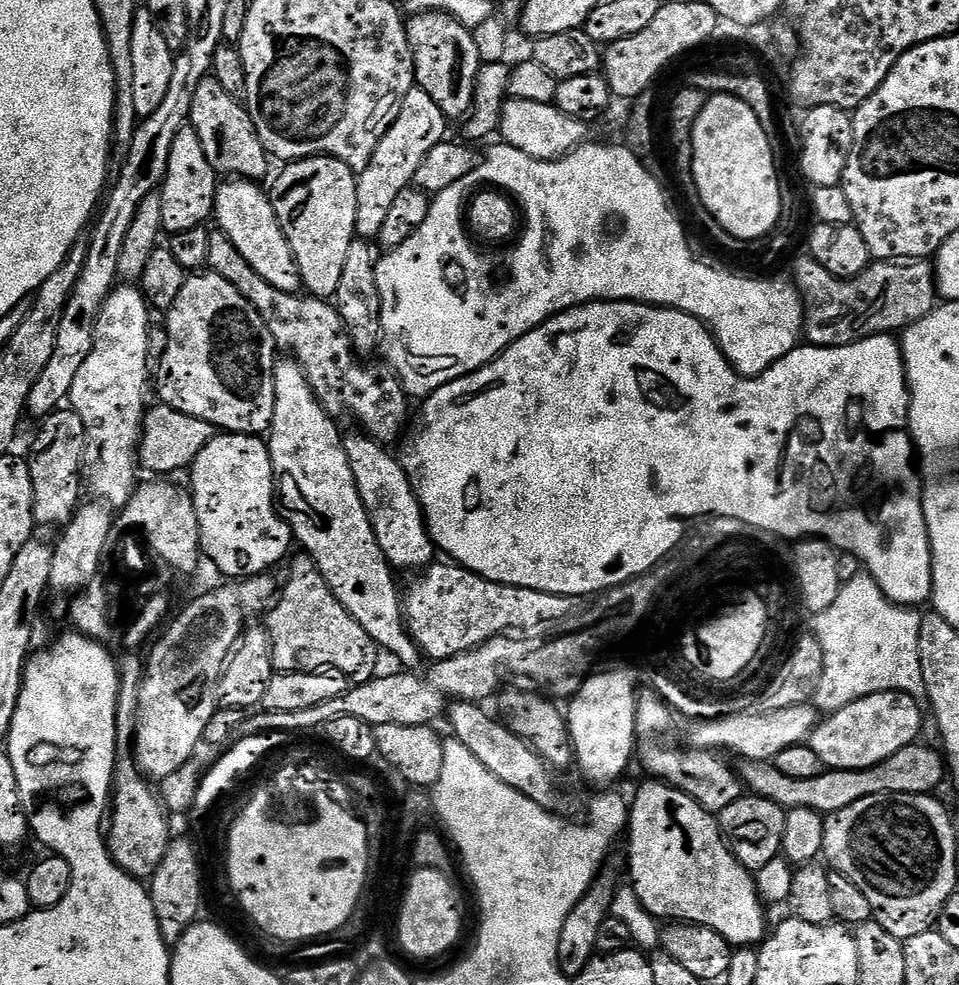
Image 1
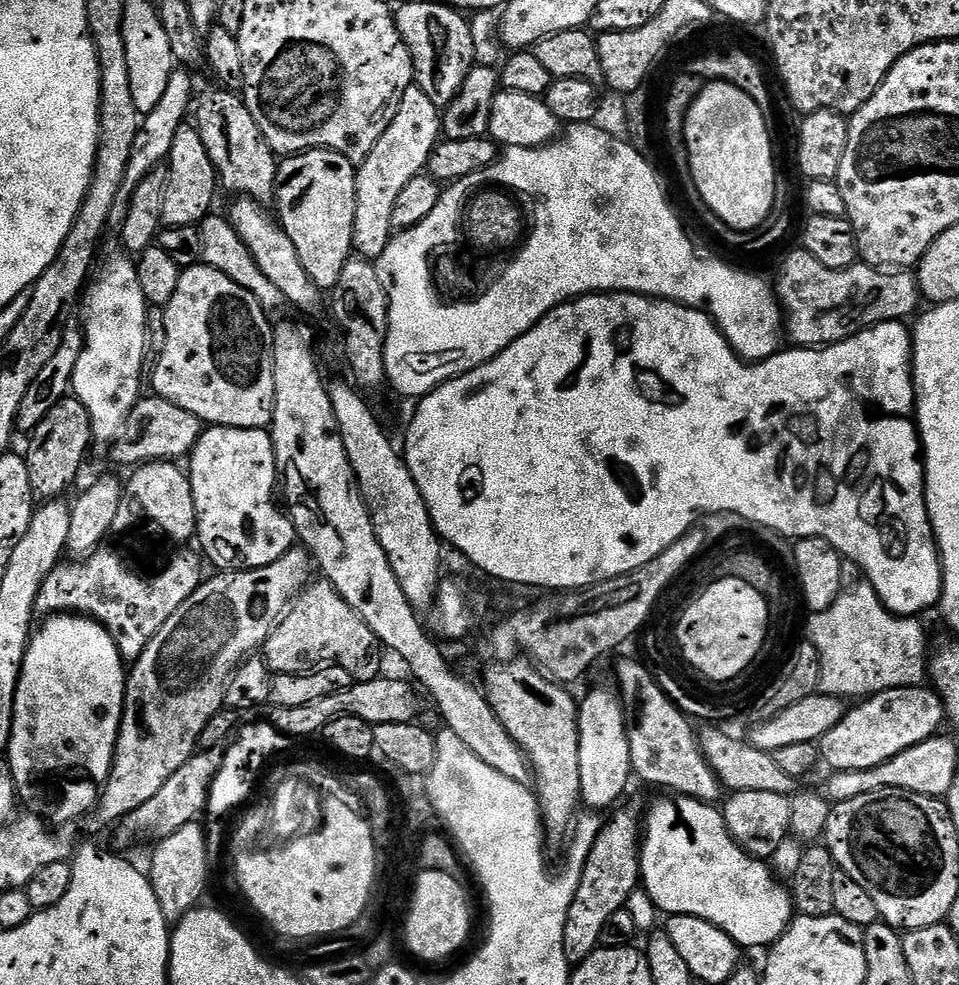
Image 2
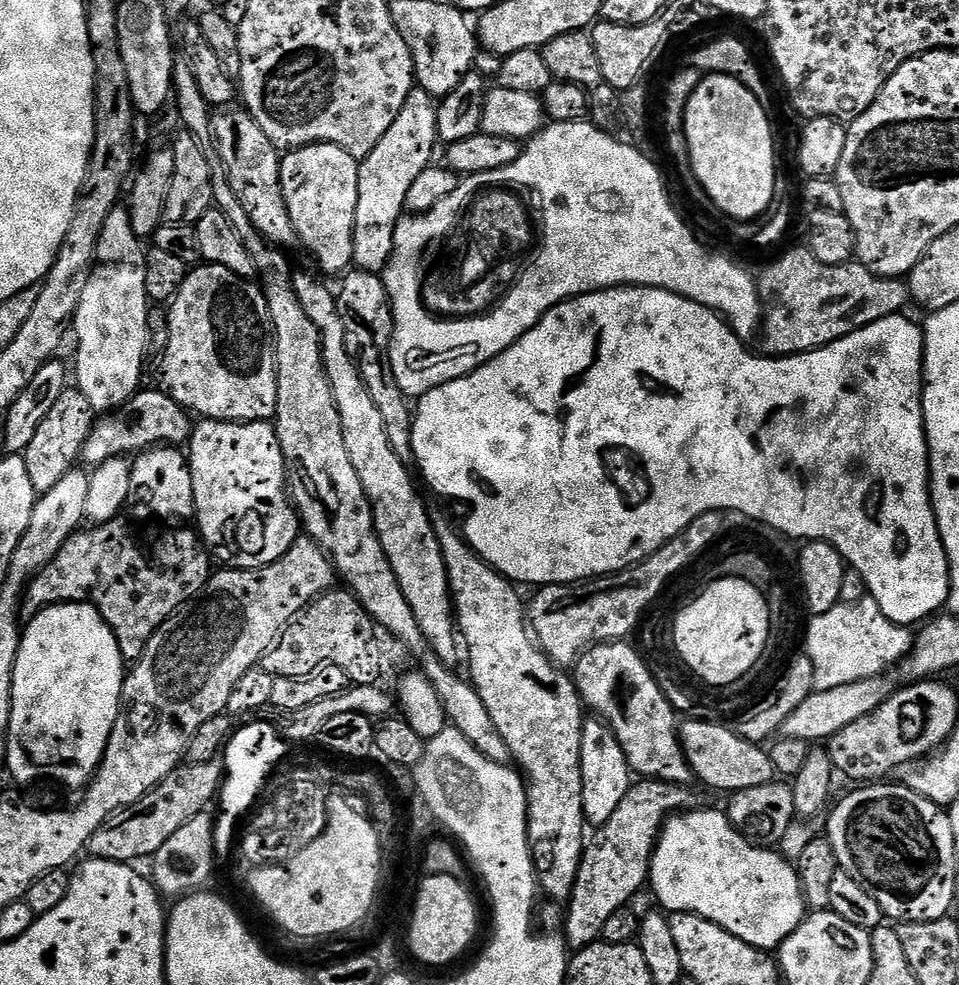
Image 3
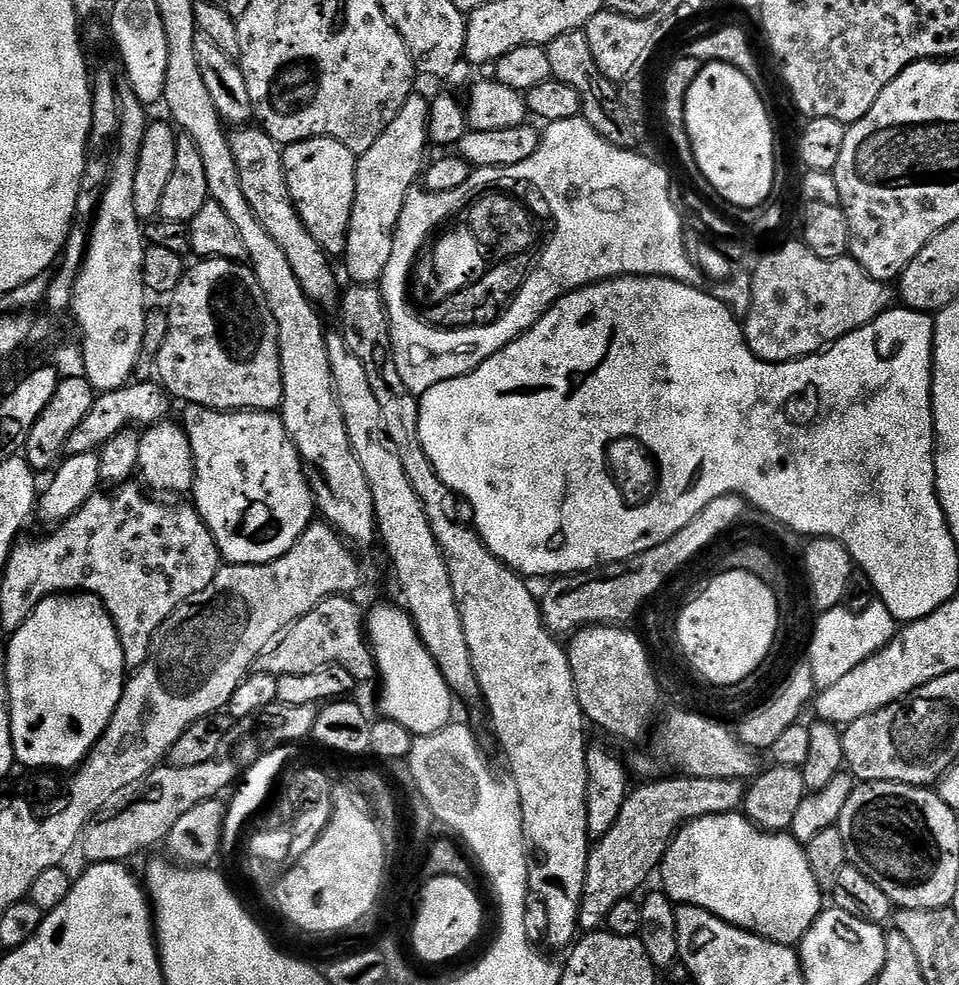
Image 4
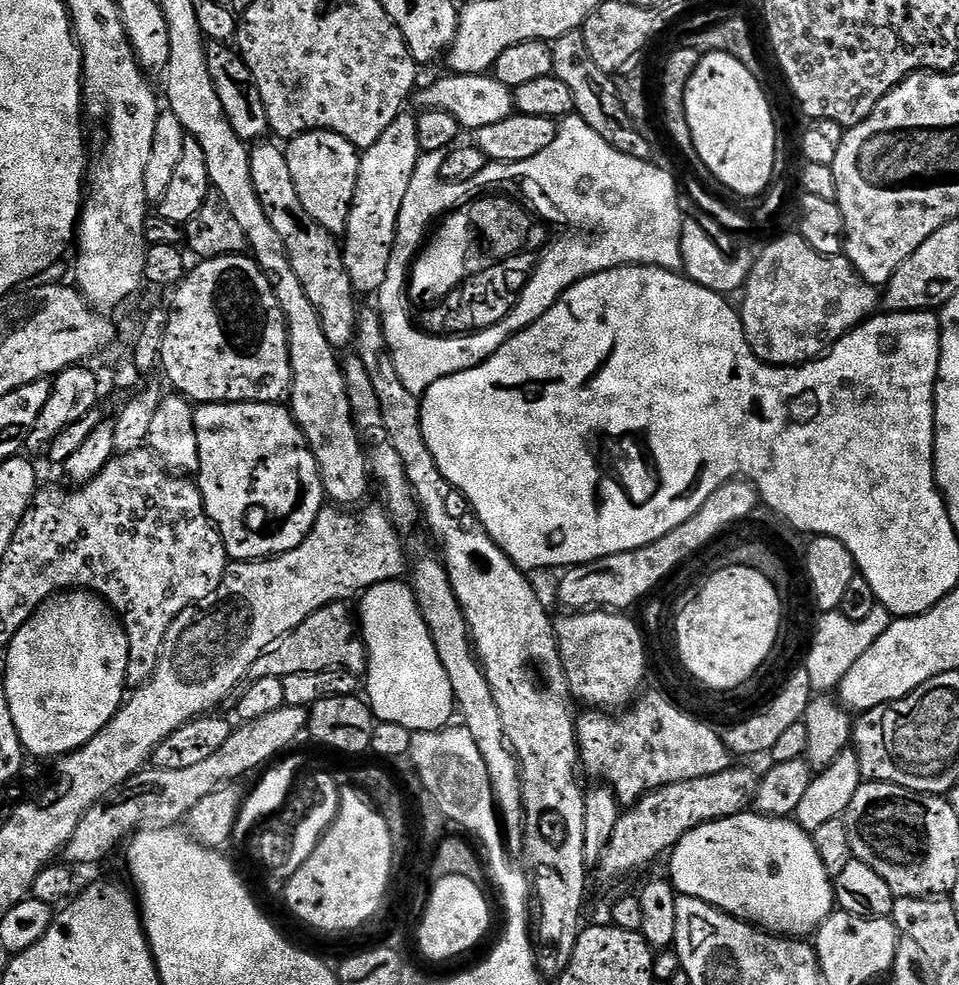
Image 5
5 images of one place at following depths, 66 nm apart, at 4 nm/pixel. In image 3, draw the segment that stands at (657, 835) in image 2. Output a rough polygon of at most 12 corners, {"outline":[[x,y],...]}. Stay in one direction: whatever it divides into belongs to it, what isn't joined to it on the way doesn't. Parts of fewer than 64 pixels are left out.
{"outline":[[723,811],[664,823],[650,888],[755,948],[806,915],[795,863]]}

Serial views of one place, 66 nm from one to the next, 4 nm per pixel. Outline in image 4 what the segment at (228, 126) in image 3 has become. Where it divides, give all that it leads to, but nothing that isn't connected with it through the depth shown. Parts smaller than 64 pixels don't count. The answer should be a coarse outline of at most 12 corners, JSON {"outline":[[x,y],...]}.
{"outline":[[259,126],[228,141],[242,194],[309,300],[335,309],[333,261],[294,206],[281,145]]}

